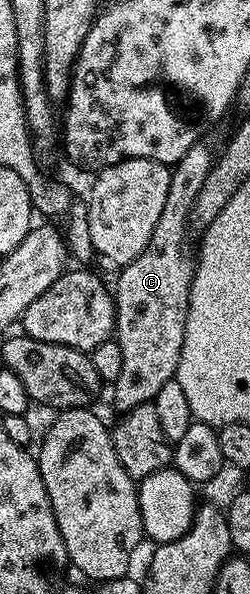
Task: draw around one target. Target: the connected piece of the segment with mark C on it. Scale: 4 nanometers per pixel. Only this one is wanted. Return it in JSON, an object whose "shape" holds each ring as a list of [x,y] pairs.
{"shape":[[[203,141],[195,142],[172,167],[170,192],[166,192],[166,208],[154,224],[150,244],[133,262],[119,271],[114,285],[116,324],[114,341],[122,348],[122,372],[114,384],[116,406],[120,412],[151,403],[162,384],[173,381],[186,336],[186,316],[190,288],[196,271],[194,250],[188,247],[188,230],[192,205],[202,192],[202,182],[212,168],[213,155],[208,155]]]}

